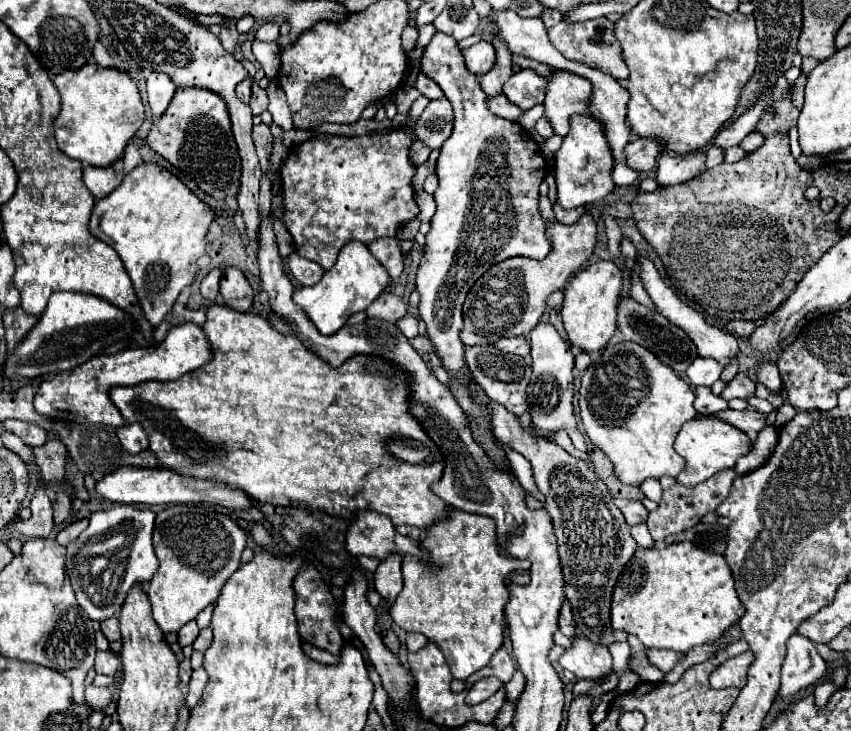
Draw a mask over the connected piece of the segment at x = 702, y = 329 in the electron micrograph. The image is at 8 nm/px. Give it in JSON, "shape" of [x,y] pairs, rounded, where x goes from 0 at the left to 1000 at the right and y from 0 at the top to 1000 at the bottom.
{"shape":[[[750,346],[750,354],[747,354],[747,357],[750,357],[750,363],[752,363],[752,382],[754,382],[754,390],[757,390],[759,401],[764,404],[764,409],[766,409],[771,425],[778,428],[787,442],[792,442],[792,445],[797,445],[799,450],[806,453],[806,458],[808,458],[808,461],[816,466],[816,472],[820,475],[820,486],[823,486],[823,488],[837,488],[837,491],[841,491],[844,497],[855,499],[855,497],[858,497],[858,486],[863,488],[863,486],[867,483],[867,466],[865,466],[865,461],[858,458],[855,453],[846,450],[846,447],[839,447],[839,445],[830,442],[825,428],[816,425],[816,423],[808,420],[804,412],[799,412],[799,409],[794,406],[794,401],[778,384],[773,368],[769,365],[769,360],[766,360],[757,346]]]}

